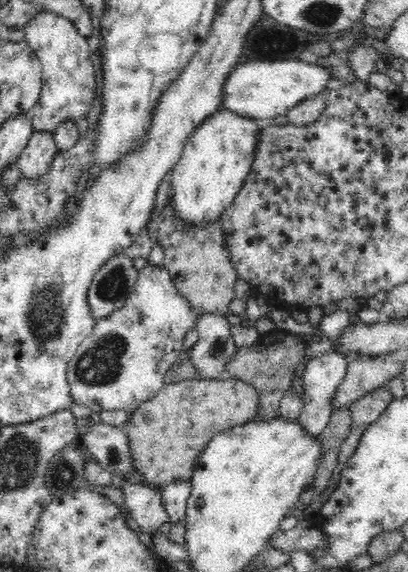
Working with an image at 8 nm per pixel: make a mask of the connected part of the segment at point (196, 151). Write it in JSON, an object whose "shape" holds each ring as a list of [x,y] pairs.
{"shape":[[[221,108],[203,121],[187,138],[181,158],[169,173],[171,205],[175,217],[181,219],[183,226],[209,225],[219,220],[223,212],[232,206],[251,172],[256,136],[262,123]]]}

